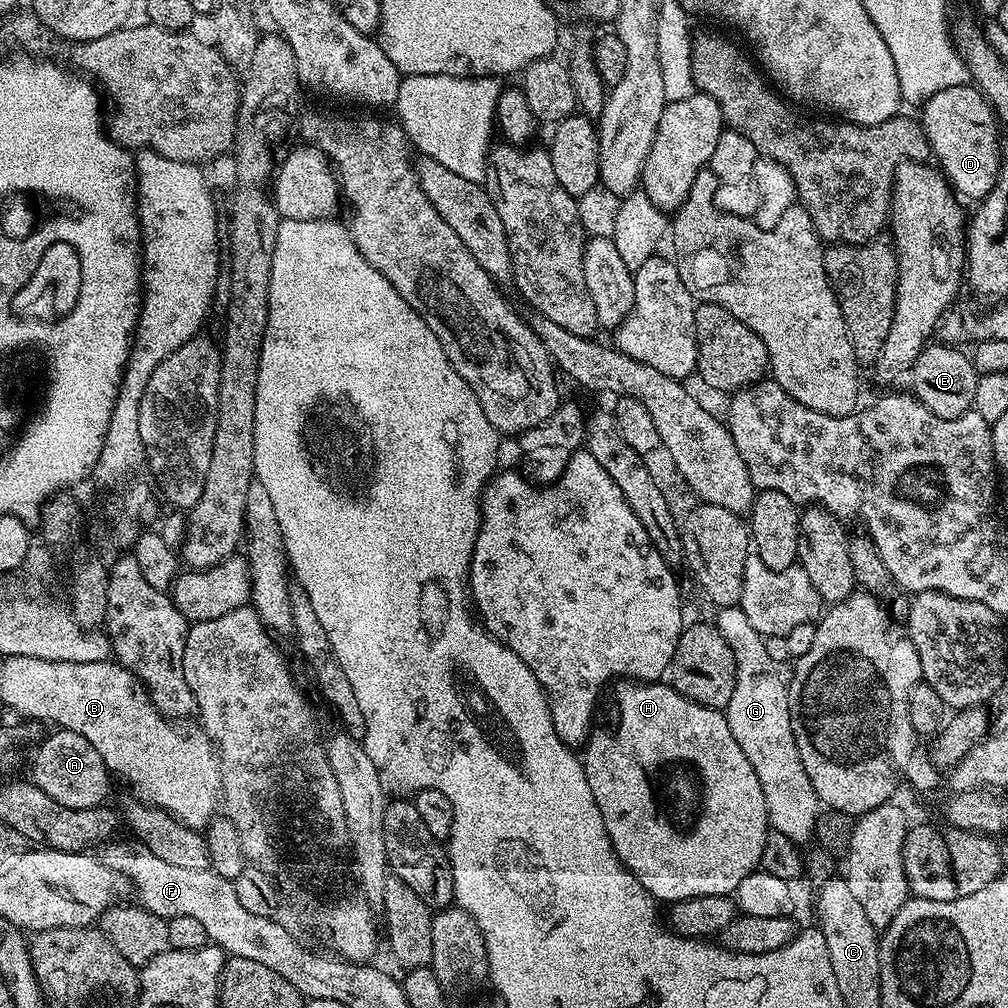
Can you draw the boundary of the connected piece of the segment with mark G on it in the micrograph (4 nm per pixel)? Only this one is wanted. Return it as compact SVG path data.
M739 605L719 608L715 614L715 626L734 652L736 664L734 691L724 709L727 725L758 776L766 801L769 827L797 844L809 843L815 835L820 803L794 741L787 683L776 672L777 665L766 651L765 637L754 630Z

